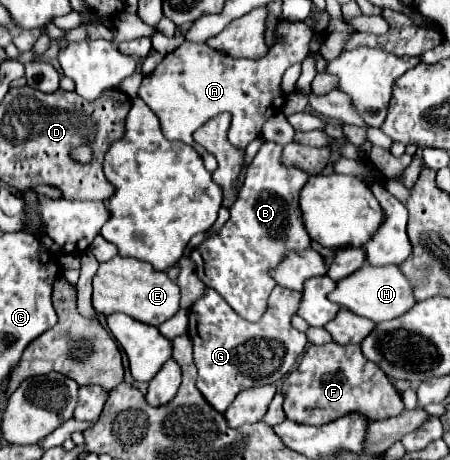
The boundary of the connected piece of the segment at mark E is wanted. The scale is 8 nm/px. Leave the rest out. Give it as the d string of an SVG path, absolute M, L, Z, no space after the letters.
M115 256L99 264L93 278L93 306L101 316L123 312L139 322L159 326L179 310L179 286L165 272L155 272L147 262Z

